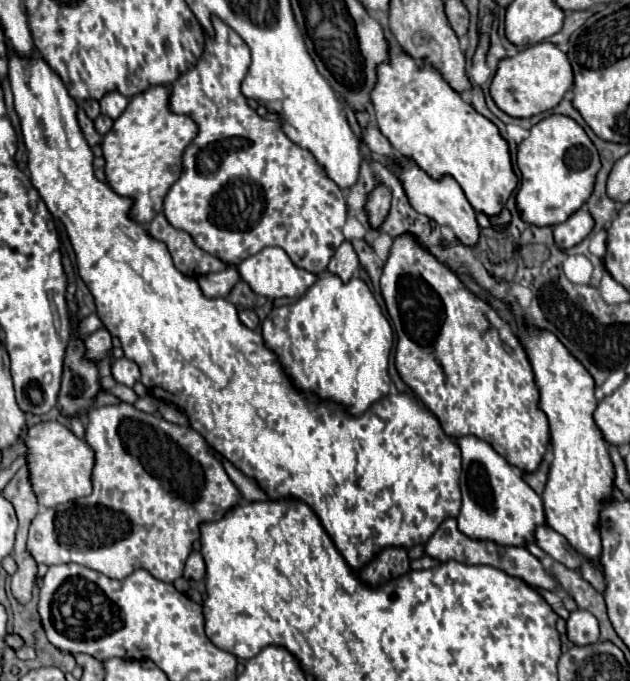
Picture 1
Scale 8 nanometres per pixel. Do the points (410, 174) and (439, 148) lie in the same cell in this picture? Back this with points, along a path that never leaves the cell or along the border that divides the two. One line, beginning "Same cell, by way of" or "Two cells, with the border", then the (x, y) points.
Two cells, with the border (399, 156), (411, 159), (432, 179), (440, 180), (447, 176), (453, 177), (458, 182), (458, 185), (462, 187), (466, 198)

